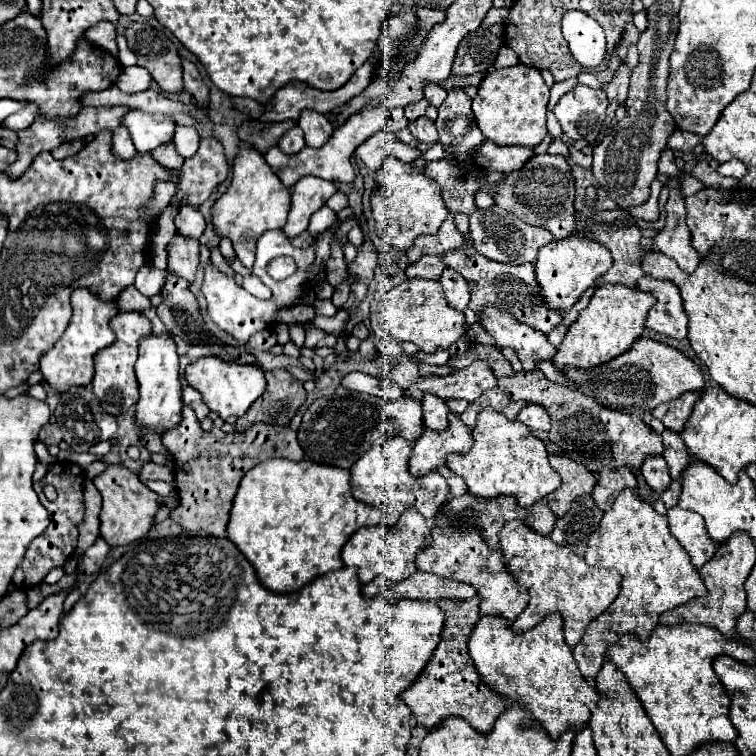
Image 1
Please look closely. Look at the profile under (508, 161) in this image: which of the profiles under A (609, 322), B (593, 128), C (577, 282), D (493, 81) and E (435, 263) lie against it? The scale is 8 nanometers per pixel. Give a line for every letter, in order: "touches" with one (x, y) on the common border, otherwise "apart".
A: apart
B: apart
C: apart
D: touches (507, 145)
E: apart

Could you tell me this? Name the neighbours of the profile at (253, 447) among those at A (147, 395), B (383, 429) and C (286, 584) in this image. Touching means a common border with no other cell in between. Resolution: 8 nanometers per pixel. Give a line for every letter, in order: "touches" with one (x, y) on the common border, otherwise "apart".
A: touches (178, 423)
B: touches (300, 445)
C: touches (236, 491)

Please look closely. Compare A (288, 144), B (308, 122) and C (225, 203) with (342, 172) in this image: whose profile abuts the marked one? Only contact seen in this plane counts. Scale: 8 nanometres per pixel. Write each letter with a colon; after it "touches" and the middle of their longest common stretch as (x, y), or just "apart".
A: touches (290, 153)
B: touches (323, 144)
C: touches (275, 173)

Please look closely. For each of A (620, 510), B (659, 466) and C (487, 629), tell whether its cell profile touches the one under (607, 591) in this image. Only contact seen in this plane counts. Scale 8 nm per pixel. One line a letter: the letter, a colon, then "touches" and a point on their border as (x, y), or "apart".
A: touches (610, 603)
B: apart
C: touches (540, 621)

